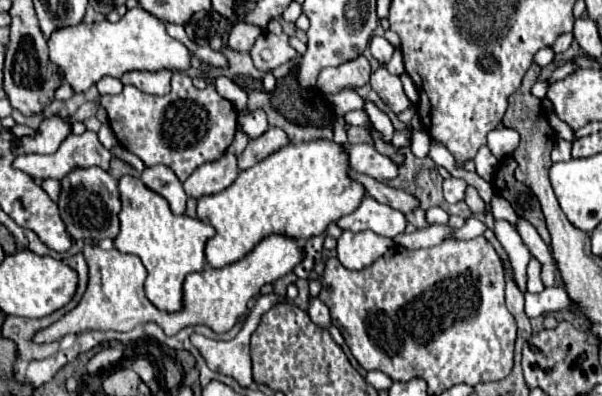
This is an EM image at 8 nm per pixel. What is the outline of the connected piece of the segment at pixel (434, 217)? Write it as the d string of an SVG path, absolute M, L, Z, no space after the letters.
M430 208L430 210L426 210L426 220L430 224L446 224L448 222L448 214L442 208Z

